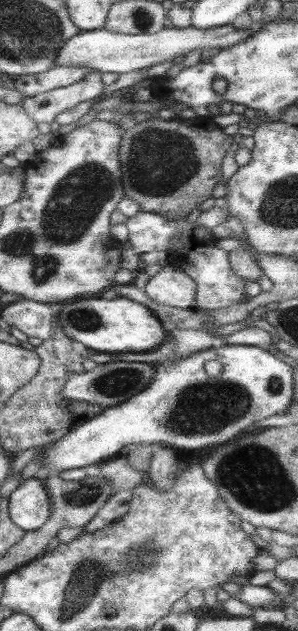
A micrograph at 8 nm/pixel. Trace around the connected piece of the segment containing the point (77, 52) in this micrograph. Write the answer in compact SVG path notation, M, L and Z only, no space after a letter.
M225 25L206 30L193 27L161 28L155 33L139 35L115 33L103 28L80 31L61 46L56 57L55 66L74 65L90 67L96 69L99 73L127 73L128 71L143 69L143 67L151 67L170 59L179 60L182 56L192 51L198 51L201 55L203 55L203 51L215 55L224 47L231 47L231 45L241 43L252 34L253 30L255 29L241 30L235 29L231 25Z

